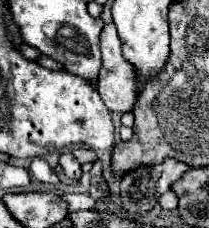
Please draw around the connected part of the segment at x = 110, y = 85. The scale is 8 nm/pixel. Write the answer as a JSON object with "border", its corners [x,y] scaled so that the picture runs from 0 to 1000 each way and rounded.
{"border":[[[545,101],[498,110],[478,145],[478,206],[488,206],[498,285],[459,390],[526,487],[565,487],[565,496],[632,487],[670,399],[670,364],[651,311],[622,294],[622,268],[603,268],[603,250],[584,241],[584,206]]]}

